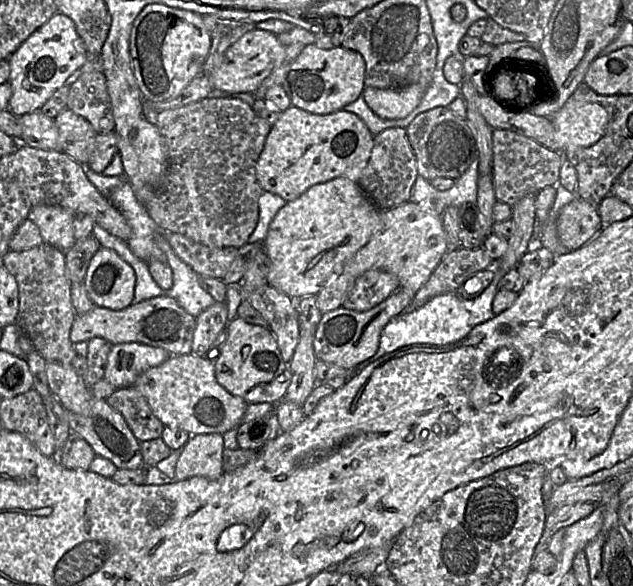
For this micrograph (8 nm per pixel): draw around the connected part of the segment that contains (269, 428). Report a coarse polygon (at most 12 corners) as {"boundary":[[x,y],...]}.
{"boundary":[[276,407],[237,427],[241,449],[260,450],[281,432]]}

